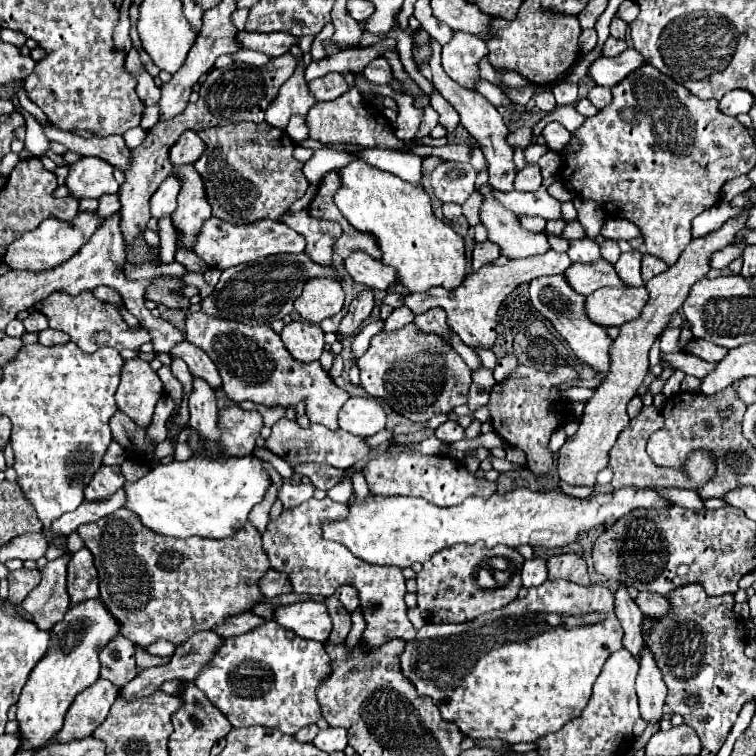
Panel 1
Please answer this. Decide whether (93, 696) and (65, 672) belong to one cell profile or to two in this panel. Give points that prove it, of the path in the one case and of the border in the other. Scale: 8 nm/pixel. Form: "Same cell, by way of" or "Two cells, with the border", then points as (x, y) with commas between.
Two cells, with the border (47, 743), (63, 727), (67, 712), (75, 701), (77, 694), (80, 694), (85, 688), (92, 686), (100, 677)

